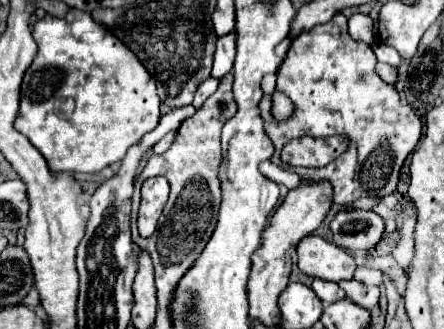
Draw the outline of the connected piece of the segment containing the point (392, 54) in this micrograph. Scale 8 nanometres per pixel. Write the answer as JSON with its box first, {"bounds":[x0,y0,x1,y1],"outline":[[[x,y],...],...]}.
{"bounds":[373,43,401,67],"outline":[[[379,43],[379,45],[373,47],[373,51],[375,51],[375,55],[377,55],[379,61],[389,63],[389,65],[393,65],[393,67],[397,67],[399,61],[401,61],[399,51],[397,51],[395,47],[391,47],[391,45],[383,45],[383,43]]]}

